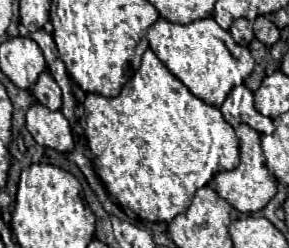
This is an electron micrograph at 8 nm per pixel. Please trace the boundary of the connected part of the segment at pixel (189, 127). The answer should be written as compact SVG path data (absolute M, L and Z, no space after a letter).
M153 50L143 54L141 68L123 86L119 96L105 98L101 94L87 94L83 106L85 137L91 150L93 170L121 208L129 208L141 220L171 222L177 214L187 210L195 190L205 186L217 172L239 166L239 140L233 126L223 120L219 108L193 96L189 88L165 68Z

